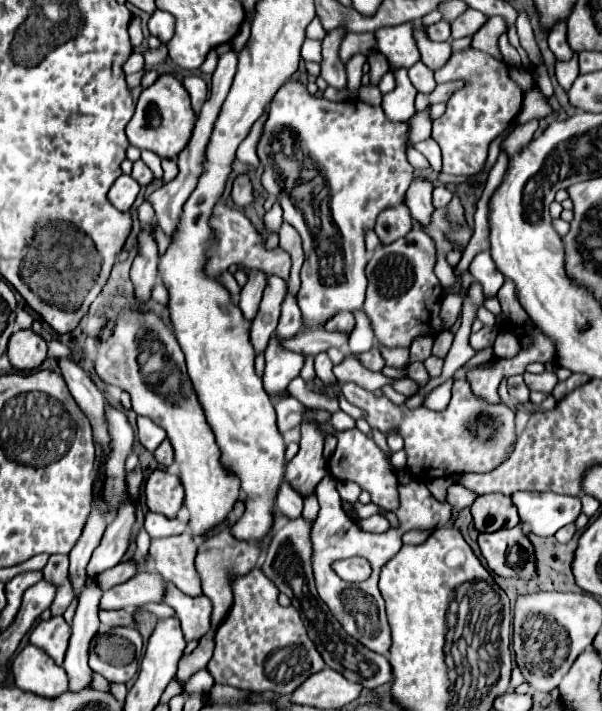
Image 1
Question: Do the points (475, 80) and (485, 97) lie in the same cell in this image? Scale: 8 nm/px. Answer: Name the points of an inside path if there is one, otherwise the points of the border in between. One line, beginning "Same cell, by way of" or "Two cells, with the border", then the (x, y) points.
Same cell, by way of (480, 89)

